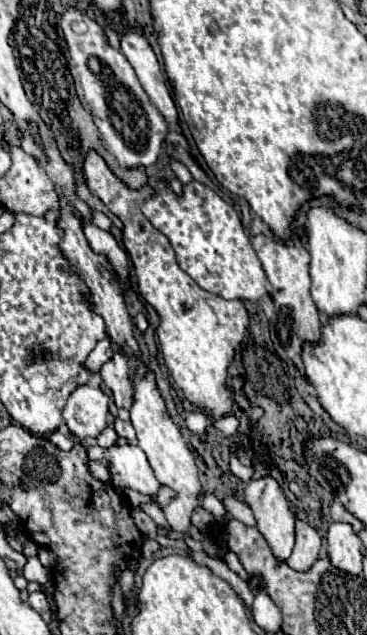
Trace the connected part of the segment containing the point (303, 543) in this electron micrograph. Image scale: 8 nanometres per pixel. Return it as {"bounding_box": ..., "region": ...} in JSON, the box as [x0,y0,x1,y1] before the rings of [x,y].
{"bounding_box":[288,520,322,572],"region":[[[296,520],[296,546],[288,560],[288,566],[296,572],[310,570],[314,566],[314,562],[318,560],[320,546],[322,546],[322,540],[320,540],[318,532],[310,524]]]}

